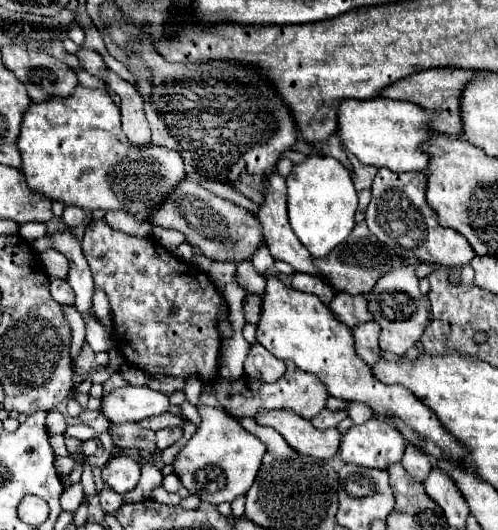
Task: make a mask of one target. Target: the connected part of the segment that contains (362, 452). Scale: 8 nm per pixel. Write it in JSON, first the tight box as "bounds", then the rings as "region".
{"bounds":[339,419,405,469],"region":[[[369,419],[361,425],[349,427],[343,437],[341,437],[341,447],[339,455],[345,463],[353,463],[359,467],[369,467],[369,469],[387,469],[393,463],[401,463],[405,453],[405,439],[403,435],[393,429],[391,423],[383,423],[379,419]]]}

